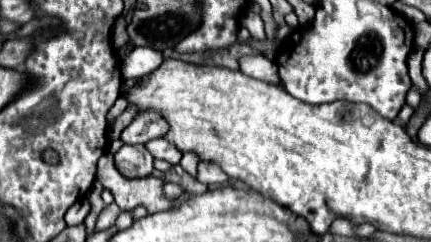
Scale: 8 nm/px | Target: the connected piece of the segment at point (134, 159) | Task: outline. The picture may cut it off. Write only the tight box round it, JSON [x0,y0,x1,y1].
[115,145,153,177]

